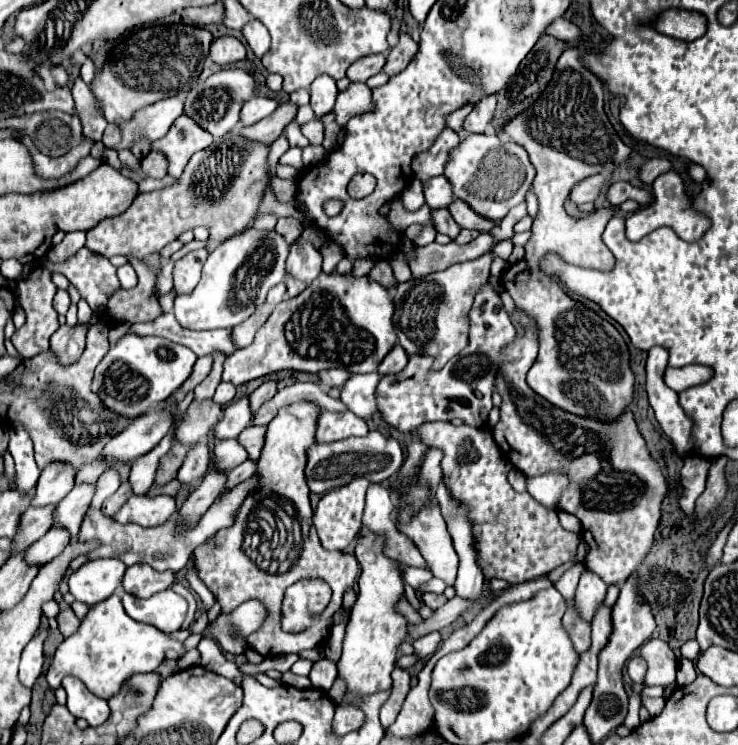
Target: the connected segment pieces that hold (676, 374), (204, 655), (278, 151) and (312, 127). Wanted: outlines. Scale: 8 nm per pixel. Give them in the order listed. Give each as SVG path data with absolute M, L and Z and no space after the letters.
M683 366L683 368L666 368L664 382L671 390L683 392L691 386L707 382L711 376L711 368L705 366Z
M203 636L201 642L197 644L197 650L199 650L199 654L201 654L201 662L199 662L199 664L201 664L205 670L211 670L211 672L221 674L221 676L231 678L231 680L243 676L243 674L237 670L237 664L235 664L235 662L229 662L229 660L223 656L221 646L219 646L213 638Z
M282 134L273 144L271 144L271 154L269 154L269 168L271 168L271 172L275 170L275 166L277 166L277 162L279 162L279 158L281 158L281 154L286 152L289 149L289 143L285 140L285 134Z
M311 120L301 126L303 134L309 138L311 144L321 144L323 142L323 124L319 120Z

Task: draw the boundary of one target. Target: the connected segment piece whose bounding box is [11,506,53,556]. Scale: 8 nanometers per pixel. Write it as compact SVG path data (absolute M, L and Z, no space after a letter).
M29 506L23 516L21 516L21 528L17 528L17 536L13 536L13 552L11 556L15 556L15 552L25 552L35 540L39 540L53 524L53 508L33 508Z

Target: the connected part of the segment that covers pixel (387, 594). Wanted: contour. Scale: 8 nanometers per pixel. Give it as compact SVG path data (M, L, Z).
M363 528L355 546L355 558L361 566L359 596L345 630L341 658L337 660L337 676L345 680L345 698L351 704L353 700L361 700L361 696L391 688L391 672L397 660L397 646L405 640L409 624L397 612L397 602L405 594L401 578L403 566L383 554L383 540Z

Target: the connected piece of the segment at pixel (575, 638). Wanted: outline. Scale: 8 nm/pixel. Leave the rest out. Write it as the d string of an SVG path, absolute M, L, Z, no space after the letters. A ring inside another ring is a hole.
M567 606L563 616L563 626L573 642L577 653L581 654L591 645L591 624L579 616L575 606Z

